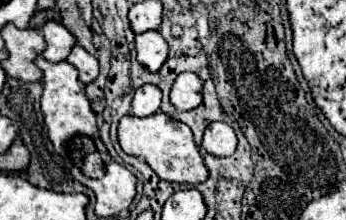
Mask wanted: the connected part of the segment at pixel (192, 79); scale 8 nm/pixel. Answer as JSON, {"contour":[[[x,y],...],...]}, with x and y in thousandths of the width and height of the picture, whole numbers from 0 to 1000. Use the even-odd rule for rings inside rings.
{"contour":[[[523,332],[488,414],[488,459],[517,505],[552,505],[581,477],[581,368],[564,332]]]}

